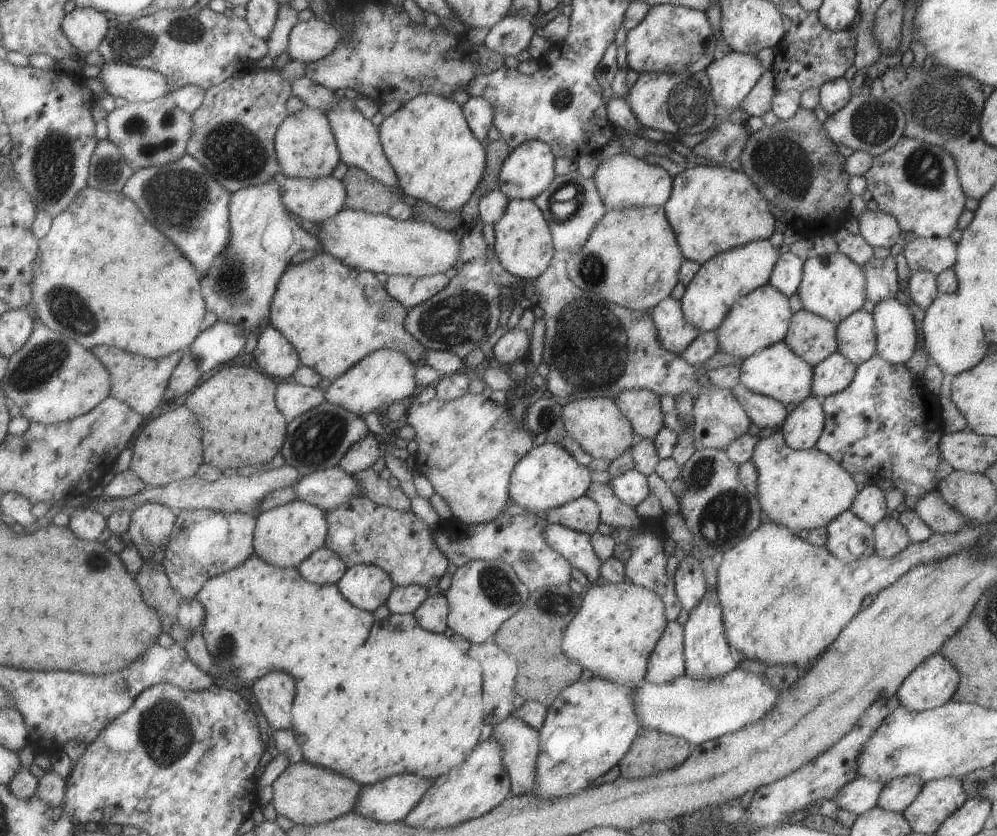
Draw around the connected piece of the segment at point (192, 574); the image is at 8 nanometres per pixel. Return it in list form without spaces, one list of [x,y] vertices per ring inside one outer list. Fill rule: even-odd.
[[[188,508],[178,512],[178,521],[163,564],[178,594],[184,600],[198,598],[210,578],[225,574],[255,556],[257,521],[255,515],[243,511],[228,513],[212,508]]]

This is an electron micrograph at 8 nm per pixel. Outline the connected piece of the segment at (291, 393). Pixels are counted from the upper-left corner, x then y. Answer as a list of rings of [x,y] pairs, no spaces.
[[[287,381],[278,384],[276,401],[289,423],[300,414],[327,402],[326,392],[322,388]]]

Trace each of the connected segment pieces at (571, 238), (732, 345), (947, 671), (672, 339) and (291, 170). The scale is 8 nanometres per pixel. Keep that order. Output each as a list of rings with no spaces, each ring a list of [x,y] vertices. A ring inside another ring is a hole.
[[[577,171],[568,175],[557,175],[551,186],[534,198],[537,206],[546,215],[551,227],[556,250],[561,257],[569,258],[571,253],[579,253],[591,232],[606,214],[606,207],[598,195],[598,189],[591,177],[582,177]]]
[[[769,283],[740,296],[714,330],[718,350],[736,359],[744,359],[776,342],[781,342],[792,315],[787,302],[788,297]]]
[[[935,653],[916,666],[899,685],[899,706],[908,711],[926,711],[950,700],[959,682],[958,671],[941,654]]]
[[[667,297],[660,300],[651,310],[656,333],[665,350],[680,356],[680,352],[700,333],[682,315],[680,300]]]
[[[309,105],[303,110],[290,113],[283,121],[276,138],[276,150],[282,164],[282,172],[287,177],[325,178],[334,174],[342,160],[338,139],[327,112]]]

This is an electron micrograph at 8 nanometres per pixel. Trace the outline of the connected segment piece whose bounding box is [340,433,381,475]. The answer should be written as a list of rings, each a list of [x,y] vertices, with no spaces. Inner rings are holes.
[[[369,433],[365,440],[354,444],[341,461],[340,466],[350,475],[371,468],[381,458],[381,448],[375,434]]]

